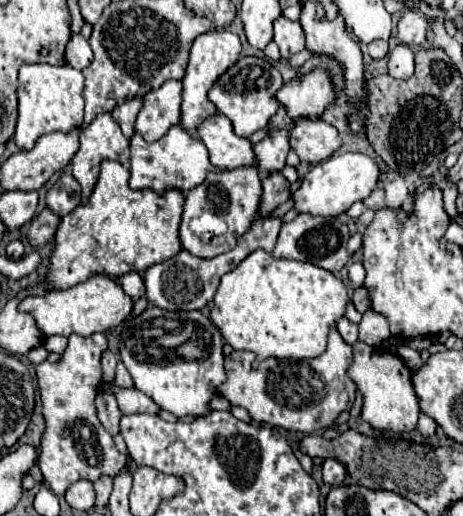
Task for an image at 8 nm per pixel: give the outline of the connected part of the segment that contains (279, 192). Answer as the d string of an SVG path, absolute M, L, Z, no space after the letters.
M271 173L263 179L263 195L259 203L259 217L269 217L281 203L291 197L289 183L281 173Z

